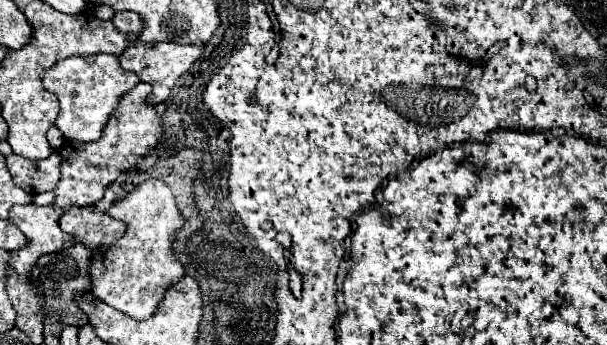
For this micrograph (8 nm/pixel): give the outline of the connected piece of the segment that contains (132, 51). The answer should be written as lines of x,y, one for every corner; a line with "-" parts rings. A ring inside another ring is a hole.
138,38
136,44
130,44
130,46
124,50
124,54
120,56
120,64
122,64
124,70
136,72
142,82
152,84
152,88
154,88
154,98
148,98
148,104
160,104
160,102
164,102
164,100
170,96
170,92
172,92
176,80
192,68
192,64
202,56
202,52
204,52
204,46
196,46
196,44
192,44
192,46
190,46
190,44
188,44
188,46
166,44
166,42
144,44
144,42

